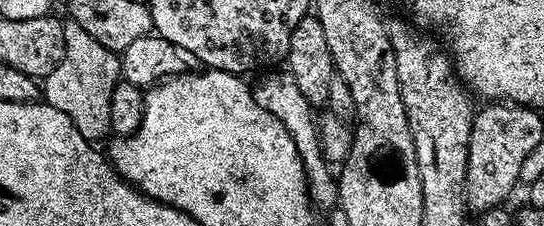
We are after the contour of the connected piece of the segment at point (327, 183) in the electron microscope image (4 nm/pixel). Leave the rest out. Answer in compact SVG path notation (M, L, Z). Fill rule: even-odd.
M272 70L263 73L258 79L260 80L256 84L254 82L252 86L255 101L263 109L269 110L270 114L274 114L286 126L286 130L290 131L290 136L298 148L299 157L302 158L304 172L307 174L308 193L313 205L319 209L334 208L339 203L339 185L321 149L318 124L312 105L306 102L295 78L287 70Z

